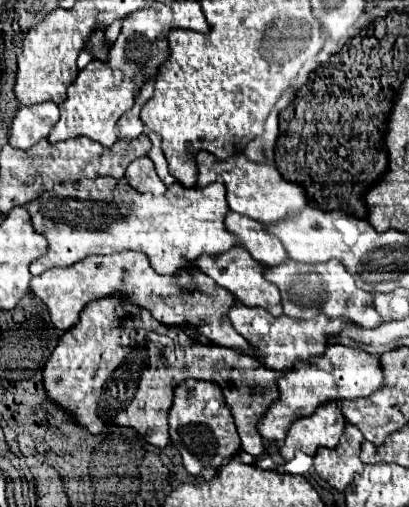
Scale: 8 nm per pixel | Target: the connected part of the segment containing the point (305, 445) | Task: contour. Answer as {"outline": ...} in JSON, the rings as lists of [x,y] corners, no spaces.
{"outline":[[[325,401],[315,409],[315,413],[297,419],[289,427],[279,453],[287,461],[293,459],[295,451],[315,455],[319,447],[335,447],[343,435],[343,429],[345,429],[345,417],[337,409],[337,403]]]}

